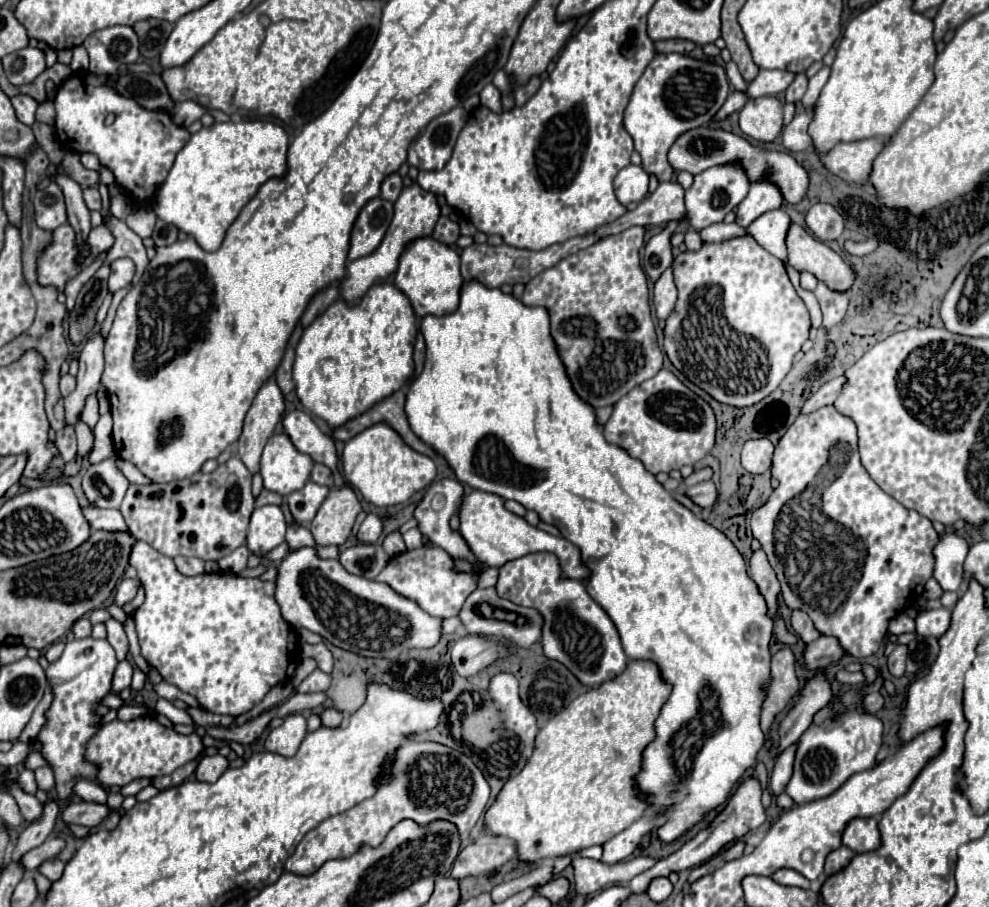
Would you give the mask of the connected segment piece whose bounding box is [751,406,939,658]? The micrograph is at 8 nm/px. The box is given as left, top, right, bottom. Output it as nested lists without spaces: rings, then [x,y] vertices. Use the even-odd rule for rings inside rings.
[[[835,406],[797,416],[775,446],[771,472],[779,488],[773,490],[765,506],[751,514],[751,530],[781,582],[785,604],[791,610],[807,612],[823,636],[837,636],[847,656],[867,658],[875,654],[881,648],[889,620],[919,600],[925,582],[933,576],[931,550],[939,534],[925,516],[907,510],[871,480],[859,462],[857,426],[849,416],[837,412]]]

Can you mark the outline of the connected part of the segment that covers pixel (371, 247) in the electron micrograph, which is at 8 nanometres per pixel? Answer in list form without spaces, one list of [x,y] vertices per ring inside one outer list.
[[[373,198],[363,206],[351,232],[351,248],[349,248],[351,262],[359,260],[361,256],[369,256],[371,252],[377,250],[391,224],[391,218],[393,218],[393,202],[389,200]]]

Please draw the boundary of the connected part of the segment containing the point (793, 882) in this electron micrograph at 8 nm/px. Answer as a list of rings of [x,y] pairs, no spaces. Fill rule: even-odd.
[[[781,868],[771,876],[777,884],[785,884],[785,886],[795,886],[795,888],[805,888],[809,890],[809,880],[805,876],[801,876],[799,872],[791,870],[791,868]]]

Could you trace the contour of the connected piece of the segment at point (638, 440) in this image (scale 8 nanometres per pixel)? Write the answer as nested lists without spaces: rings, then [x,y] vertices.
[[[659,370],[657,376],[635,386],[615,406],[605,424],[605,438],[611,444],[625,448],[633,458],[639,458],[651,474],[681,470],[687,464],[697,464],[715,444],[717,420],[713,408],[691,392],[673,372]]]

